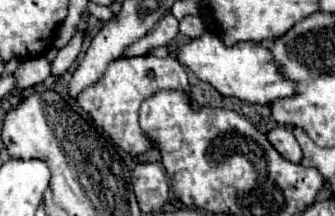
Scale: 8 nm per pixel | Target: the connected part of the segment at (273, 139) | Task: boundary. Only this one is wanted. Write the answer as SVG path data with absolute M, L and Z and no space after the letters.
M276 126L274 130L268 132L268 140L270 140L270 144L272 144L286 160L290 160L290 162L294 162L294 164L300 162L302 150L300 150L296 138L292 136L292 132L290 132L288 128Z

